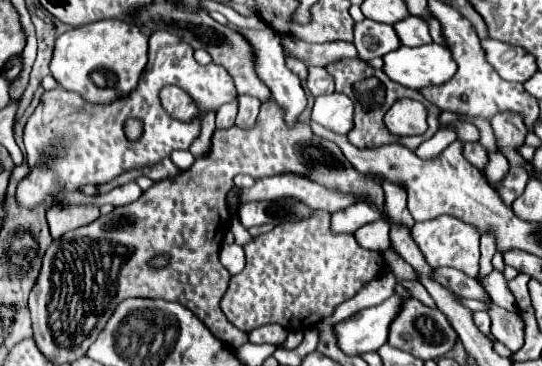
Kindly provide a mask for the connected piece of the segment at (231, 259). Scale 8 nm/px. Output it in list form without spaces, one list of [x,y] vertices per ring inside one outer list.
[[[224,243],[220,248],[220,263],[222,263],[232,275],[240,273],[246,264],[243,248],[235,243]]]

